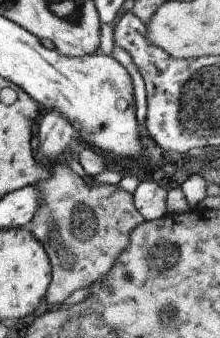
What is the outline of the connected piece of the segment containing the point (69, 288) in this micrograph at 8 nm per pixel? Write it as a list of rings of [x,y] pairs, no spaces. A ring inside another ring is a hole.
[[[59,163],[50,170],[51,178],[37,184],[43,200],[27,227],[43,244],[51,262],[52,279],[44,298],[52,308],[61,306],[75,290],[91,287],[104,278],[129,246],[132,230],[146,220],[135,208],[133,195],[120,185],[89,186],[73,175],[71,167]]]

